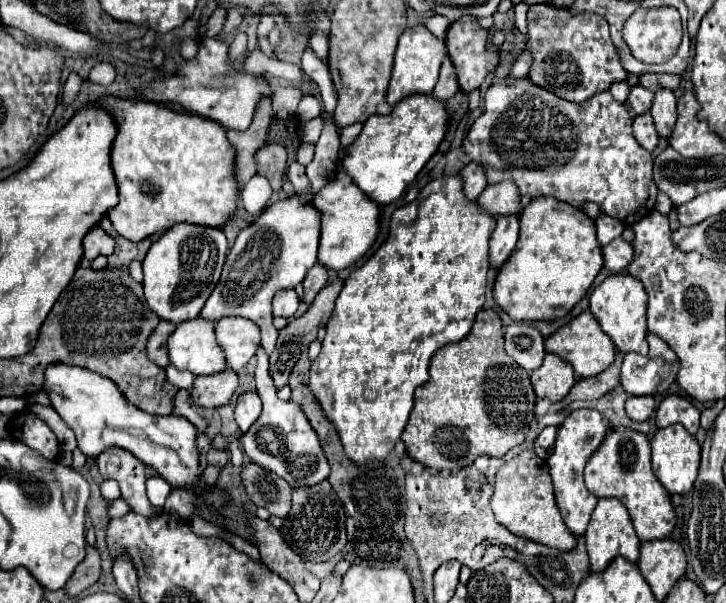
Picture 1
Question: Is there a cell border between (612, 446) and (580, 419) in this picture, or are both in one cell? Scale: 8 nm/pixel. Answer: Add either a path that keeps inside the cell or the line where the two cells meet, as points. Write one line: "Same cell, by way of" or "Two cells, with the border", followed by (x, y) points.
Two cells, with the border (599, 499), (586, 488), (583, 471), (586, 462), (600, 447), (609, 429)

